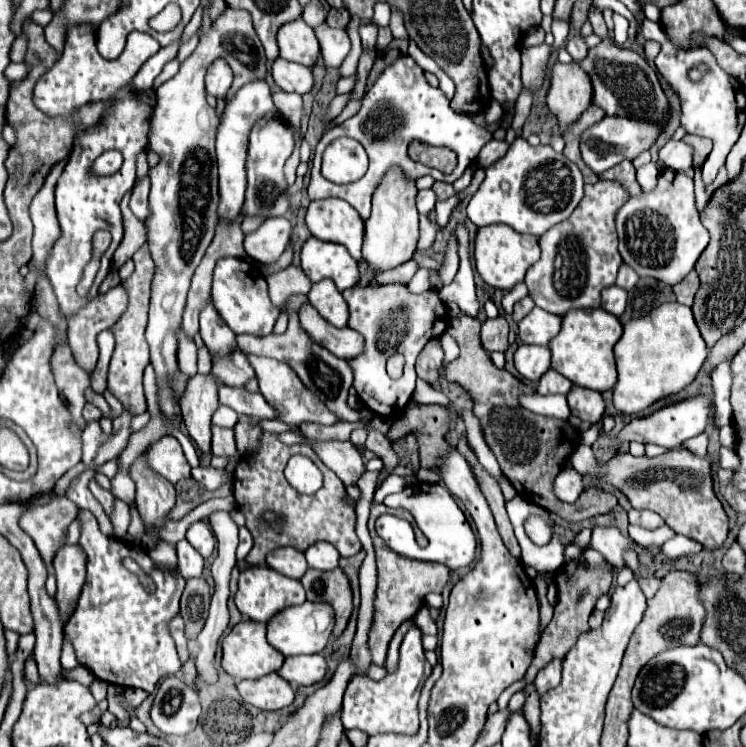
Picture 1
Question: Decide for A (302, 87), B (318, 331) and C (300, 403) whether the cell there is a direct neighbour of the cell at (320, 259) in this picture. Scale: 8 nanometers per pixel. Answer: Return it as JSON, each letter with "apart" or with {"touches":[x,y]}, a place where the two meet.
{"A":"apart","B":"apart","C":"apart"}

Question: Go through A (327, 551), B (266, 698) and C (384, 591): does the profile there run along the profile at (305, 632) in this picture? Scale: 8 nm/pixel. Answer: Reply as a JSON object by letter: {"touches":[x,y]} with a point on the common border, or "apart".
{"A":"apart","B":"apart","C":"apart"}

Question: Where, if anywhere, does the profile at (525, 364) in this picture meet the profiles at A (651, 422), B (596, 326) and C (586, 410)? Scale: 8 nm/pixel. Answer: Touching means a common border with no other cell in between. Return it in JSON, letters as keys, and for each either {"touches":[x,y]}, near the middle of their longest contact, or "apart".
{"A":"apart","B":{"touches":[550,356]},"C":"apart"}

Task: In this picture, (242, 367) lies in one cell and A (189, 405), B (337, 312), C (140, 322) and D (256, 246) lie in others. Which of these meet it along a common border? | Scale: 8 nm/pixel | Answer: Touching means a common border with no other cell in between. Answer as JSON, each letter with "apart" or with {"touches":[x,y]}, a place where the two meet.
{"A":{"touches":[216,376]},"B":"apart","C":"apart","D":"apart"}

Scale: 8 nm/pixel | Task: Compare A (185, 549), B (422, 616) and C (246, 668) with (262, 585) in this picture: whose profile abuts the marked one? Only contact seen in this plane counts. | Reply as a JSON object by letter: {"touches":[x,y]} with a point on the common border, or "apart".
{"A":"apart","B":"apart","C":{"touches":[255,620]}}

